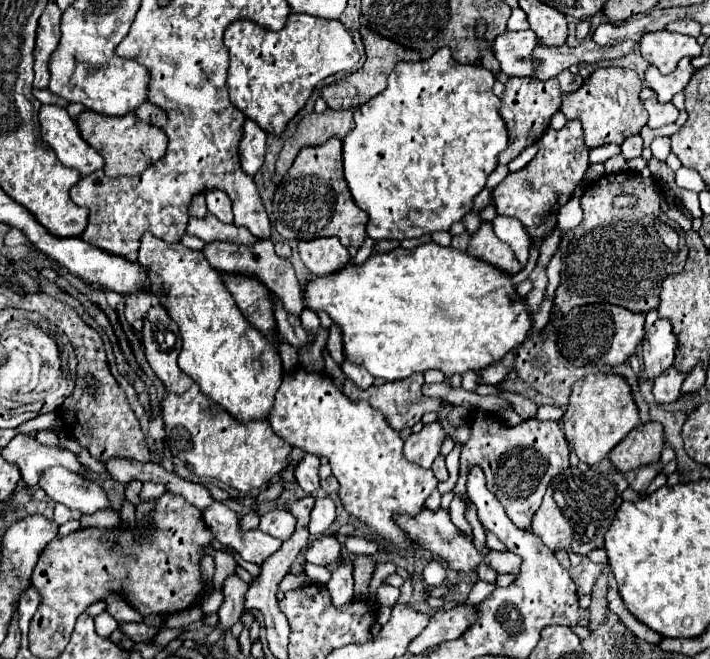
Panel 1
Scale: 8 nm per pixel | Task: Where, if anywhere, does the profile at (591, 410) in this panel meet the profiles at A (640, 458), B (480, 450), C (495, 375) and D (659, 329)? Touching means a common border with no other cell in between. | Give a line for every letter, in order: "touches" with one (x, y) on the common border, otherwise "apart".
A: touches (622, 439)
B: touches (564, 436)
C: apart
D: apart

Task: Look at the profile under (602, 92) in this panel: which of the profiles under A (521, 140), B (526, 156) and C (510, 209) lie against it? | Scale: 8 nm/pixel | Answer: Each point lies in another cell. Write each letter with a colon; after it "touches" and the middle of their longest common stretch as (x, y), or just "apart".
A: touches (569, 93)
B: apart
C: touches (582, 131)

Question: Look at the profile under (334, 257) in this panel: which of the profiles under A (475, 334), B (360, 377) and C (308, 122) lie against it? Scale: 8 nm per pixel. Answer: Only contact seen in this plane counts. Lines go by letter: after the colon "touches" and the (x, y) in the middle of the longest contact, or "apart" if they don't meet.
A: touches (333, 271)
B: apart
C: apart

